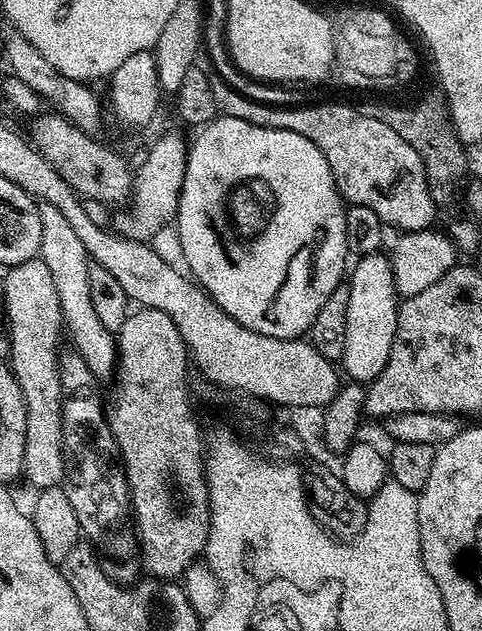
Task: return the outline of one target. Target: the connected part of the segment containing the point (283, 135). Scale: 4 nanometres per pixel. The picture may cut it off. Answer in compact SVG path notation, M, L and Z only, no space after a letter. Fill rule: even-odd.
M222 115L198 130L195 142L190 142L185 167L185 183L181 187L177 226L179 225L179 249L187 260L190 276L237 323L259 332L261 335L276 336L277 339L302 338L310 330L317 319L317 311L325 307L325 299L333 295L335 288L344 280L349 269L349 254L345 243L345 202L340 197L333 175L329 171L329 163L325 163L325 155L309 139L284 129L257 127L253 123L245 123L245 119L233 119Z

